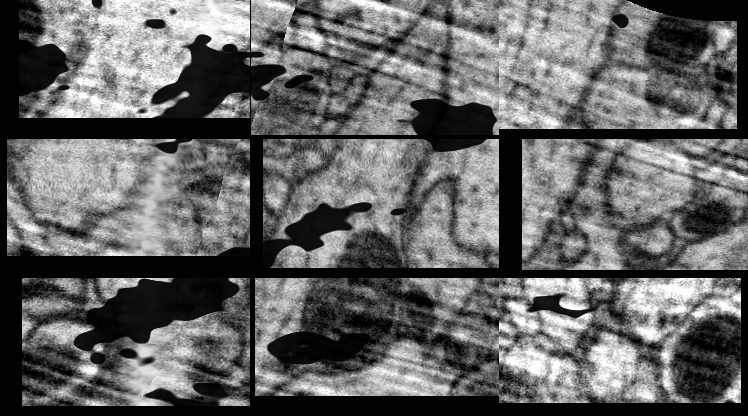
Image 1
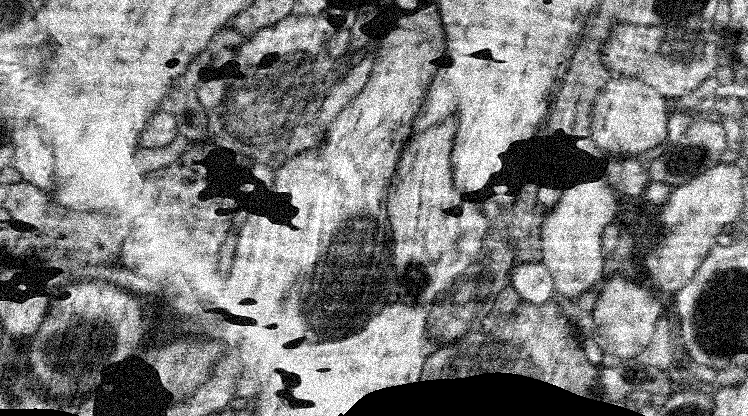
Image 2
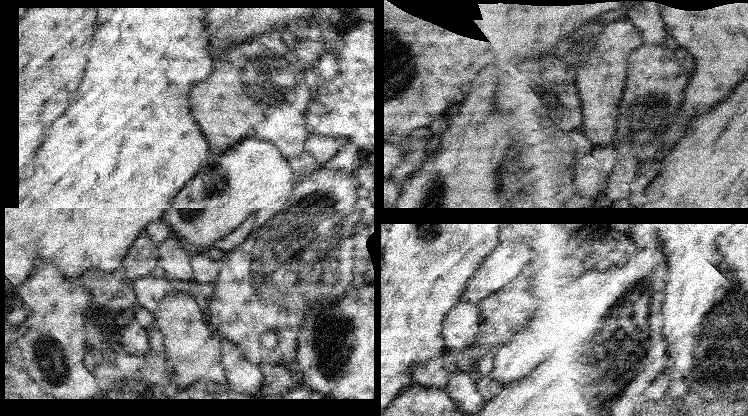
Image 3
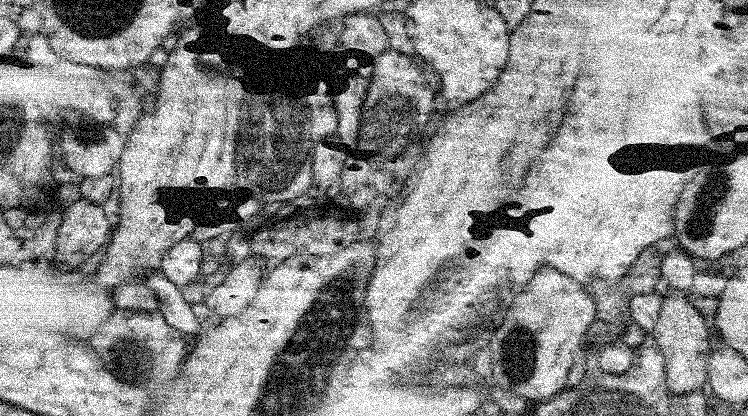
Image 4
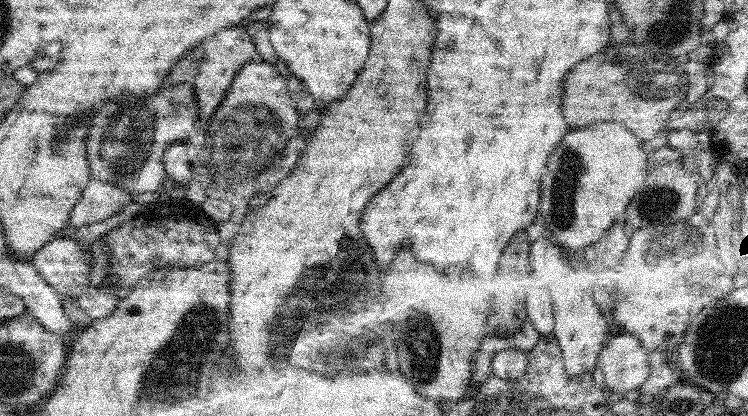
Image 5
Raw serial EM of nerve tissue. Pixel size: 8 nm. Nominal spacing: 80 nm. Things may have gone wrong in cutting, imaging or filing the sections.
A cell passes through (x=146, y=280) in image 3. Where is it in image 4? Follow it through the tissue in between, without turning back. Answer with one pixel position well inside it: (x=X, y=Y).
(x=645, y=308)

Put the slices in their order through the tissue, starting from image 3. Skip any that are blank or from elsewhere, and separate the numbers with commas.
3, 4, 5, 1, 2

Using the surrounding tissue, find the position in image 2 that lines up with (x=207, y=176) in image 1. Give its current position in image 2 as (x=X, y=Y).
(x=206, y=141)

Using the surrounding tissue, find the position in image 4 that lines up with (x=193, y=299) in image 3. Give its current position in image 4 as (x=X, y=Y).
(x=693, y=313)

